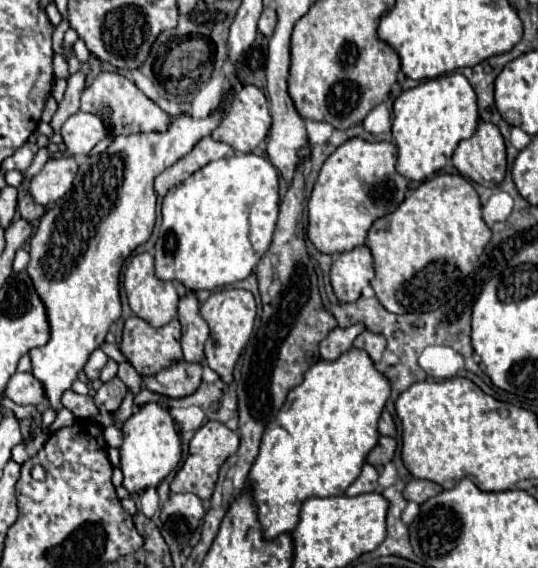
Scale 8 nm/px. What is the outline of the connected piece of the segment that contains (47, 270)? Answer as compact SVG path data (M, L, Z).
M216 110L200 120L182 114L172 120L166 132L118 136L100 156L88 156L80 164L72 190L40 218L40 224L30 238L30 262L26 272L32 278L36 294L44 302L50 324L50 340L40 348L30 350L30 358L32 376L42 382L44 396L54 410L62 410L62 394L70 390L78 372L88 362L88 356L104 344L108 328L122 314L119 296L121 268L126 258L150 238L156 224L154 178L186 156L198 140L210 136L220 120L222 110Z

